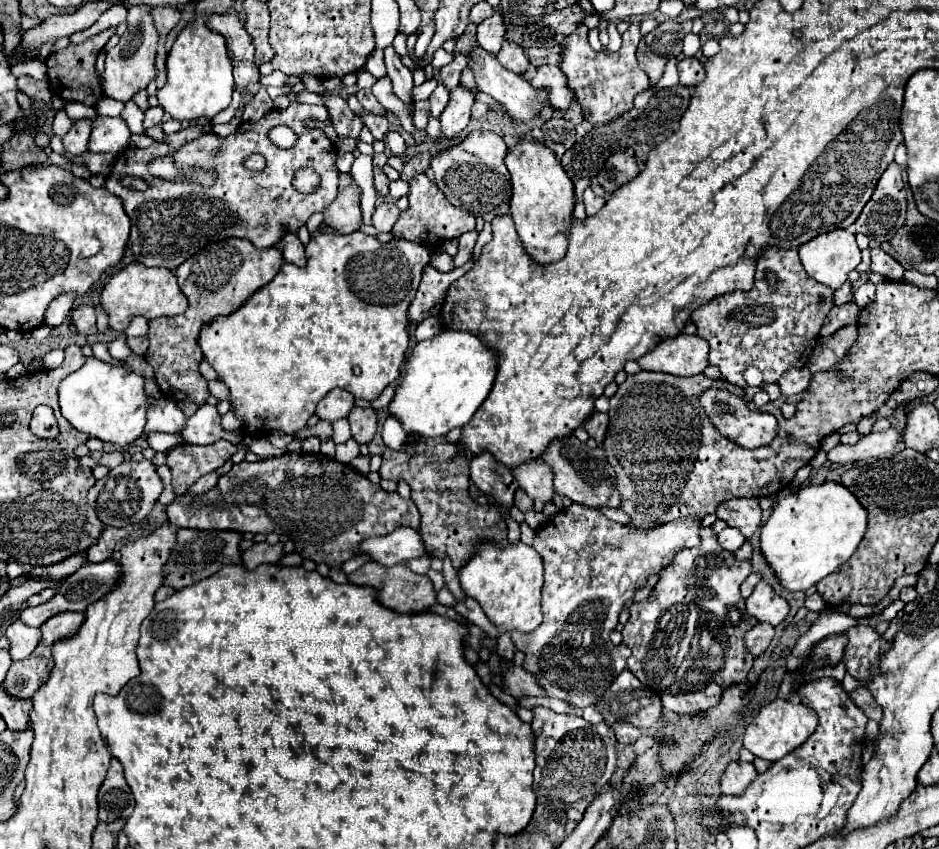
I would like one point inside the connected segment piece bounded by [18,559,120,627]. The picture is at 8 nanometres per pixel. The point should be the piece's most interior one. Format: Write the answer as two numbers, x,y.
91,582

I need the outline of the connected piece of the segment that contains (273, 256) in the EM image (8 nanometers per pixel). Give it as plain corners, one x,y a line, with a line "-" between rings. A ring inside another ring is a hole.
224,239
216,241
198,255
186,259
178,269
178,285
188,297
186,313
178,317
158,317
150,321
150,347
146,351
146,361
154,369
154,379
160,385
166,399
172,401
194,401
204,403
210,395
206,389
206,379
198,373
202,361
202,351
198,347
198,333
204,323
218,315
228,315
240,307
256,289
270,283
284,263
282,251
278,247
258,249
248,239

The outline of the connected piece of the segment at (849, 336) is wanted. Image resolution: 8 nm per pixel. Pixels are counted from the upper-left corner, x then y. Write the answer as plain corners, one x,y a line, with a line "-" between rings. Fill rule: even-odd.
856,325
842,327
840,331
836,331
836,335
830,335
828,339
820,337
820,343
816,345
816,351
812,353
808,361
810,373
816,375
820,371
830,371
834,365
838,365
848,355
856,339
858,339

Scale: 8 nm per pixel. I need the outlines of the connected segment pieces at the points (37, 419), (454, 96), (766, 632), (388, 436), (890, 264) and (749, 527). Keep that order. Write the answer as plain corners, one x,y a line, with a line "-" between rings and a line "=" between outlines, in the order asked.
40,405
40,409
34,409
32,421
30,421
30,429
38,435
38,437
46,437
52,439
58,435
58,423
54,419
54,413
50,407
=
456,85
450,91
450,101
440,115
440,125
442,125
444,137
458,135
470,123
470,109
472,109
474,101
476,101
474,89
468,89
464,85
=
756,623
756,625
746,633
744,643
746,643
748,651
758,657
758,655
762,655
762,653
766,651
766,647
768,647
770,641
772,641
772,637
774,637
774,629
772,629
770,623
=
389,416
385,420
382,430
381,436
383,442
391,449
400,449
407,442
407,440
404,440
407,439
407,435
400,421
395,417
=
872,249
870,271
880,273
888,279
902,279
904,275
904,267
894,257
884,253
882,249
=
730,499
718,505
718,519
726,521
728,527
736,527
744,537
752,537
760,527
762,511
758,499

